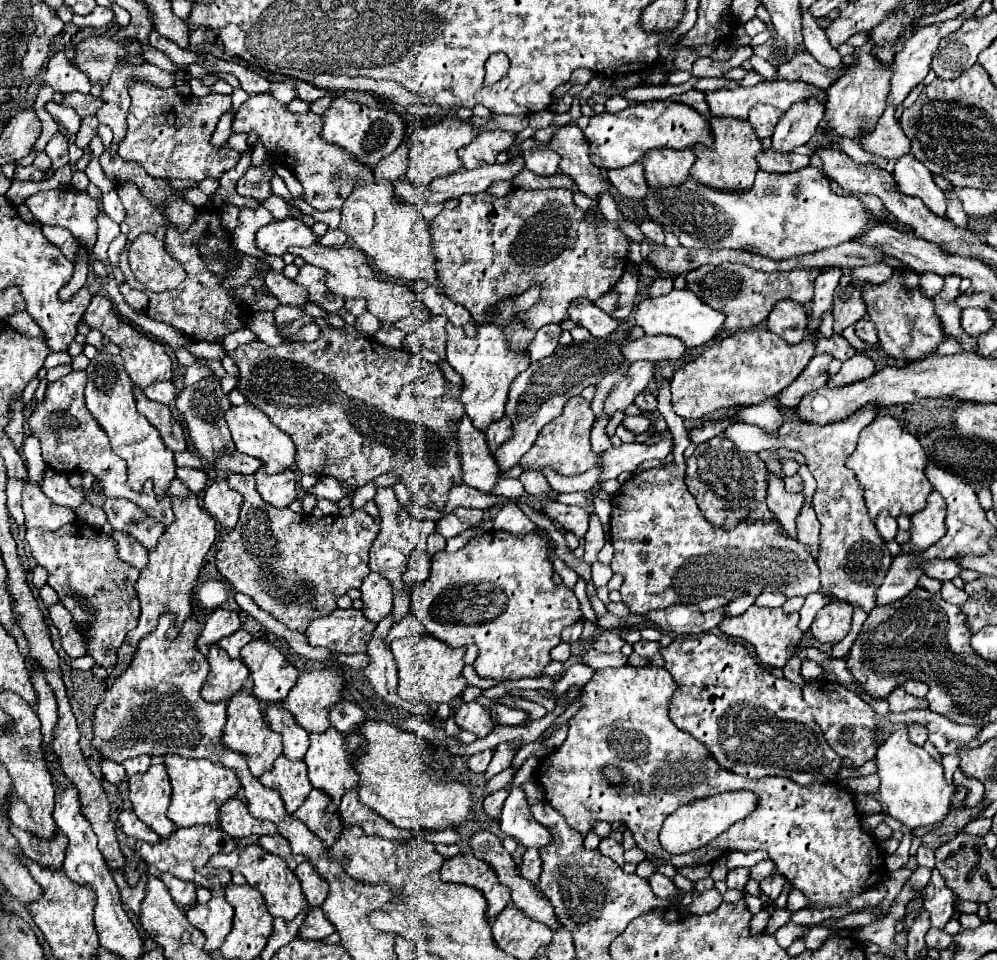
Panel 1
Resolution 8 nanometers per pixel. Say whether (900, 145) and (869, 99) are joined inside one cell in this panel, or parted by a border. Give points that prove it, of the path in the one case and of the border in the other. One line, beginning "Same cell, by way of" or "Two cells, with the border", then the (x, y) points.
Two cells, with the border (866, 132), (871, 132), (873, 130), (873, 127), (876, 125), (876, 122), (878, 122), (880, 116), (882, 116), (882, 114), (884, 113), (887, 103)

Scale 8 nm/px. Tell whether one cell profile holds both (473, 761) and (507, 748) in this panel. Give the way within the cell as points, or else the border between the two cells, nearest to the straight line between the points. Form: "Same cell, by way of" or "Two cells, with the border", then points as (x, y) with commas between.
Two cells, with the border (485, 773), (488, 764), (491, 762), (493, 750)

